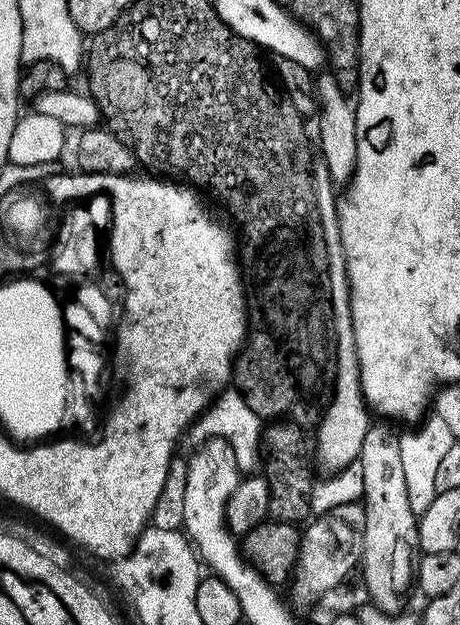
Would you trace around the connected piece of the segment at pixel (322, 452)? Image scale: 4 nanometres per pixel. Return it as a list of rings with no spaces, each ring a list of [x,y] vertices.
[[[319,168],[319,170],[314,169],[312,171],[313,175],[313,191],[315,192],[315,204],[317,205],[317,214],[321,218],[321,227],[323,228],[323,240],[327,244],[327,256],[329,257],[329,295],[331,296],[331,308],[333,309],[333,327],[335,328],[335,340],[337,341],[337,375],[333,381],[333,392],[329,399],[329,404],[322,413],[321,421],[318,422],[315,433],[317,433],[317,458],[315,454],[316,463],[320,466],[323,465],[327,472],[338,472],[347,465],[358,461],[362,452],[363,439],[369,431],[371,425],[371,414],[368,407],[365,404],[365,397],[363,396],[363,388],[361,387],[361,373],[359,372],[359,356],[357,355],[357,349],[355,348],[355,328],[351,324],[351,300],[349,299],[349,277],[347,276],[347,268],[345,267],[345,253],[341,247],[341,233],[339,232],[339,224],[337,223],[337,203],[339,201],[338,195],[335,191],[335,185],[332,179],[329,177],[329,173],[325,168]]]

